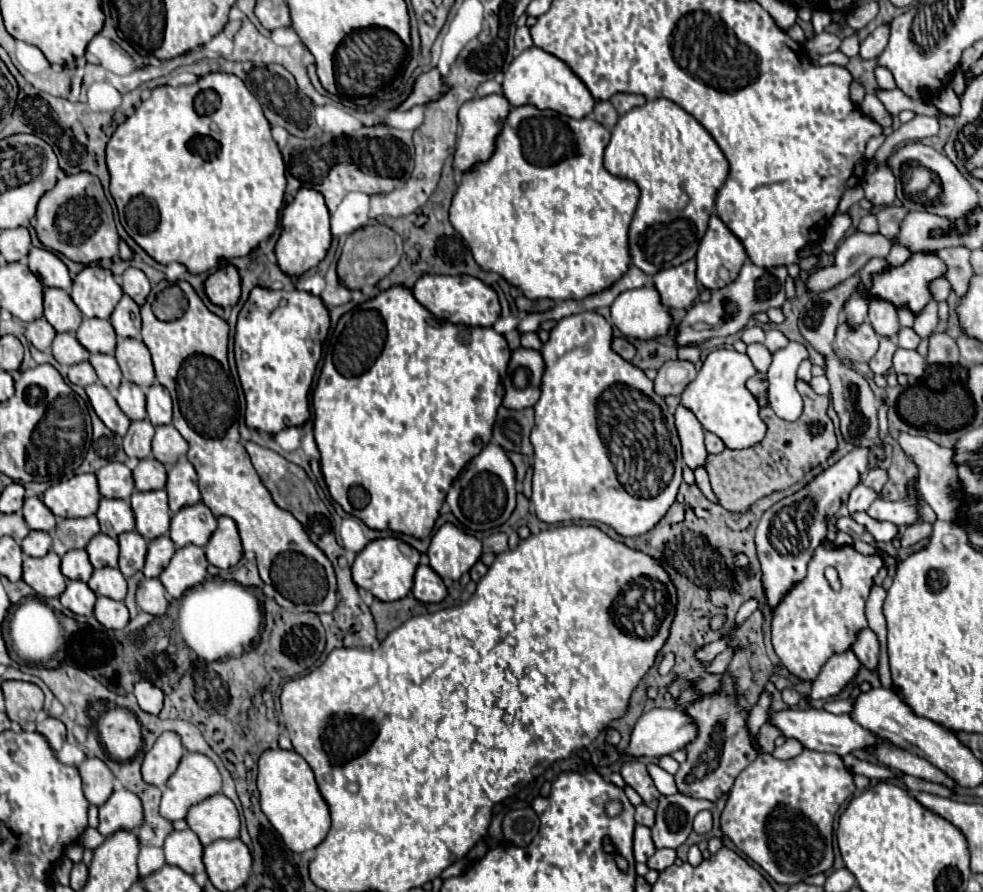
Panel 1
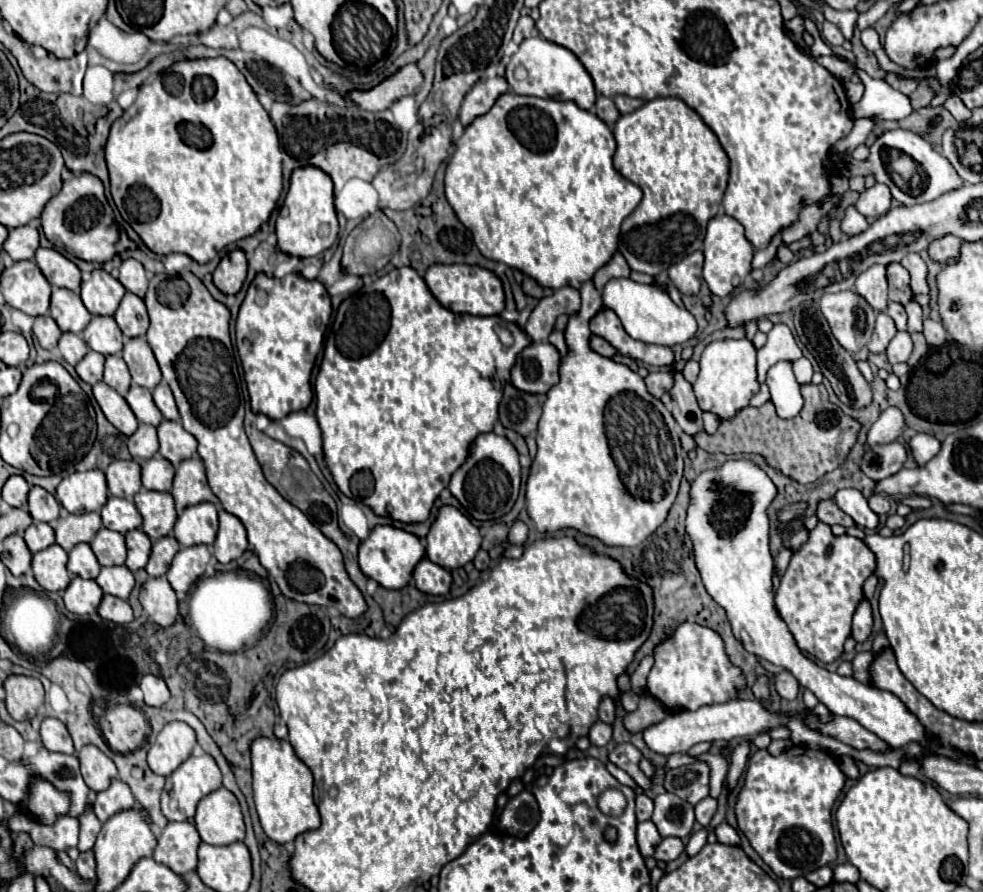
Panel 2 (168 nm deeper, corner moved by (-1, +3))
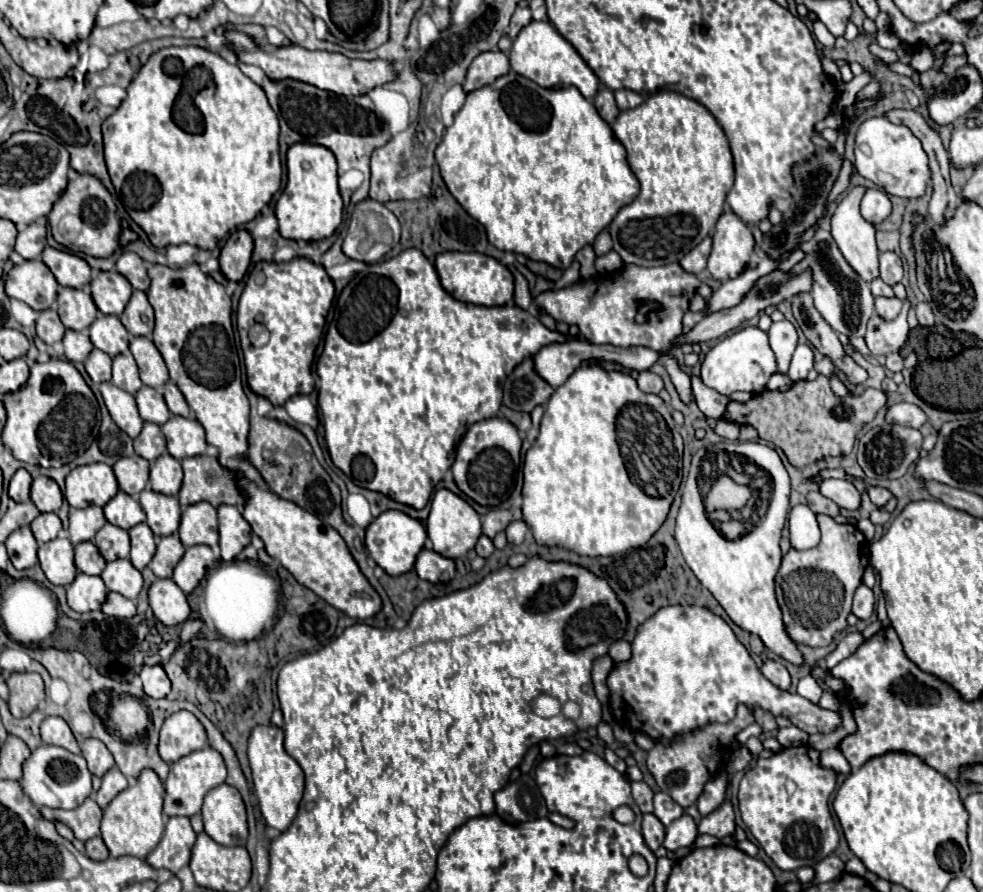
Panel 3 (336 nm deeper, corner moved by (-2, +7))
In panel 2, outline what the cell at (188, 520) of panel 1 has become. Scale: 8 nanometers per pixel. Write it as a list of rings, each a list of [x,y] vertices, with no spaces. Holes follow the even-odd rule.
[[[211,502],[187,506],[175,522],[175,538],[181,546],[213,544],[217,534],[217,508]]]

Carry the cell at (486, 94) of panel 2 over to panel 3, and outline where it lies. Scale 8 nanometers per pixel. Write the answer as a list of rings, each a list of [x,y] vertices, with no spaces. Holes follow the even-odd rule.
[[[502,50],[482,52],[472,60],[468,68],[468,74],[464,80],[464,92],[472,92],[476,88],[482,88],[484,84],[492,84],[496,76],[504,76],[504,72],[508,70],[510,70],[508,56]]]

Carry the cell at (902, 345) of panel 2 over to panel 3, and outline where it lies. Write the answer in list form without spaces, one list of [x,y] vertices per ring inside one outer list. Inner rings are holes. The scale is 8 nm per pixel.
[[[904,302],[902,312],[894,320],[886,320],[878,314],[872,314],[872,318],[868,320],[868,330],[866,330],[864,342],[874,356],[898,352],[904,346],[908,332],[910,332],[908,322],[906,322],[908,308],[910,308],[908,302]]]

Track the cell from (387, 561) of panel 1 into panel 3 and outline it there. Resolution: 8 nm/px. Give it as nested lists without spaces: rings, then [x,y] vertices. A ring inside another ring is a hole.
[[[386,510],[378,518],[372,520],[372,524],[366,528],[366,548],[370,556],[376,560],[378,566],[382,566],[388,574],[400,576],[408,570],[412,570],[418,552],[426,544],[426,528],[420,520],[410,518],[404,512],[398,510]]]

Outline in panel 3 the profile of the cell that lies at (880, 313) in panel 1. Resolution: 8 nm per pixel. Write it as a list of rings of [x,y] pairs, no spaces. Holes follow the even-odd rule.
[[[854,188],[852,192],[848,192],[848,196],[836,206],[830,222],[832,222],[832,238],[836,240],[840,252],[844,254],[844,258],[848,260],[848,264],[852,264],[852,268],[864,278],[864,280],[874,280],[878,276],[878,248],[876,248],[876,238],[874,238],[874,226],[868,224],[862,214],[860,214],[860,200],[862,200],[864,188]]]

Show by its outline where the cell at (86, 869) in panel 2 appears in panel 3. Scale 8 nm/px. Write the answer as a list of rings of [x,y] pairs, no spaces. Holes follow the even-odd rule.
[[[94,836],[92,840],[86,842],[86,852],[88,852],[88,856],[92,856],[92,860],[106,860],[110,856],[110,852],[100,836]]]

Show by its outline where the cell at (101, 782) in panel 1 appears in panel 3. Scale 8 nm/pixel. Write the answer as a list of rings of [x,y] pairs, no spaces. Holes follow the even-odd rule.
[[[86,738],[80,748],[82,748],[82,756],[88,762],[88,770],[94,776],[104,776],[104,772],[108,772],[114,766],[112,754],[108,752],[108,748],[100,740]]]

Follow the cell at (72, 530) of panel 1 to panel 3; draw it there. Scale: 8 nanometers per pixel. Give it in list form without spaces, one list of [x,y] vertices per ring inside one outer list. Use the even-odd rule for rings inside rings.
[[[88,506],[84,510],[70,508],[70,528],[68,538],[72,544],[80,544],[86,540],[94,540],[96,532],[106,524],[106,516],[100,506]]]

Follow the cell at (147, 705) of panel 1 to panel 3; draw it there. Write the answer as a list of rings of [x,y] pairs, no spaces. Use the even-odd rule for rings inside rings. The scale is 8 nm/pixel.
[[[144,666],[140,672],[140,678],[144,682],[144,692],[152,698],[166,698],[170,692],[170,680],[164,672],[164,668],[158,666]]]

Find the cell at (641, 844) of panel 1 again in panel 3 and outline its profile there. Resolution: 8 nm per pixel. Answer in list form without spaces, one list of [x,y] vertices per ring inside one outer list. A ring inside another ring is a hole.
[[[644,814],[642,822],[642,836],[650,850],[656,850],[664,842],[664,824],[654,816],[654,814]]]

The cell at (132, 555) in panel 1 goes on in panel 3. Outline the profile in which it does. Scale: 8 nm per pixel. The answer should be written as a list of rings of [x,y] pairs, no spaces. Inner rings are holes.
[[[136,524],[134,528],[128,530],[130,540],[132,540],[132,552],[130,552],[130,562],[142,570],[150,564],[154,552],[156,552],[156,538],[148,524]]]

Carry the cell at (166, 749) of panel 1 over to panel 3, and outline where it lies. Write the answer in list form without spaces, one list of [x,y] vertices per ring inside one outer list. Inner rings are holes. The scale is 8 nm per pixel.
[[[180,710],[164,720],[160,730],[160,756],[164,762],[174,764],[182,756],[206,746],[206,730],[192,712]]]

